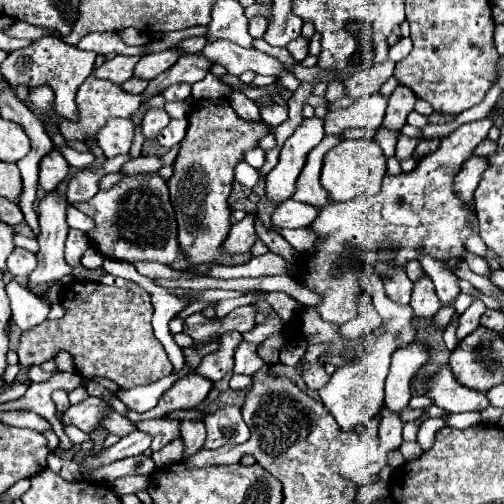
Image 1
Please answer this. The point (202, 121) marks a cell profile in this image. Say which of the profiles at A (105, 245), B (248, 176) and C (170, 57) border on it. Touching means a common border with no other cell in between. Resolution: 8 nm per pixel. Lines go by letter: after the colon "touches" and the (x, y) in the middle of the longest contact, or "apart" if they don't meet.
A: touches (175, 217)
B: touches (235, 166)
C: apart

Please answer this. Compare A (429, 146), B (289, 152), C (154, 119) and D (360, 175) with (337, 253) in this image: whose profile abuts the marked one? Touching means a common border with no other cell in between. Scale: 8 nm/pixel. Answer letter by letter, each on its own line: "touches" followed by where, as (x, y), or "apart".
A: touches (431, 152)
B: apart
C: apart
D: touches (362, 195)

